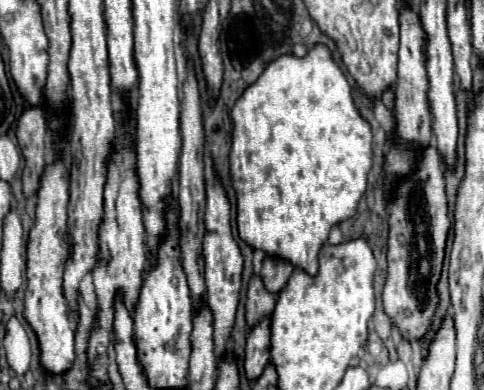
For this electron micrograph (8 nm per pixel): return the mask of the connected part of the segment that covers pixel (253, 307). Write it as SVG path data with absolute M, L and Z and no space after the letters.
M254 274L248 282L248 298L246 298L246 322L248 322L248 326L254 326L262 318L268 318L274 312L274 306L276 306L276 296L270 294L264 288L262 278L258 274Z

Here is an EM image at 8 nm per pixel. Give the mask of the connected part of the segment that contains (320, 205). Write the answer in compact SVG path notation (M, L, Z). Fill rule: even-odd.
M324 44L312 46L308 50L308 54L302 58L296 54L282 54L276 60L272 60L272 64L268 64L264 68L264 72L258 76L258 80L252 82L242 92L236 106L232 108L232 122L234 122L234 130L232 130L232 150L230 150L230 174L232 174L232 184L234 184L234 190L238 196L236 222L238 222L240 238L246 240L252 248L260 248L266 254L276 254L284 260L290 260L296 268L314 276L318 272L320 246L328 240L328 232L334 224L350 218L356 212L356 206L366 190L368 170L372 168L372 130L370 130L370 124L360 116L360 112L356 108L352 88L342 72L342 68L336 64L336 60L332 58L332 52Z

